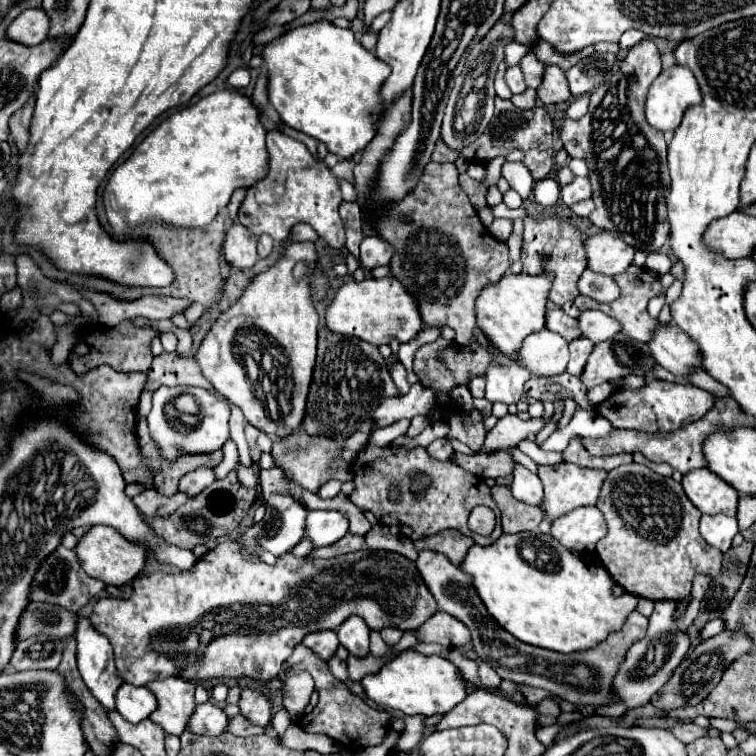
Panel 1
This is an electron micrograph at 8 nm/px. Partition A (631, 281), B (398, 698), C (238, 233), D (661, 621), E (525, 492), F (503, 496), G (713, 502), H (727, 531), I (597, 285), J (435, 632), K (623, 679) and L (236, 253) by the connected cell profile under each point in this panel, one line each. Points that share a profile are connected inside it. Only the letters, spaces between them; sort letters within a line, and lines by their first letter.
A
B
C L
D K
E
F
G
H
I
J

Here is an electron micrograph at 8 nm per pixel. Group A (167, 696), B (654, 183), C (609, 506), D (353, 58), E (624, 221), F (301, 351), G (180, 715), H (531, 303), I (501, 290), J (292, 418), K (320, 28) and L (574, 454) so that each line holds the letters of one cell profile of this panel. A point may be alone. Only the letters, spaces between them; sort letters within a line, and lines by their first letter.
A G
B E
C
D K
F J
H I
L

